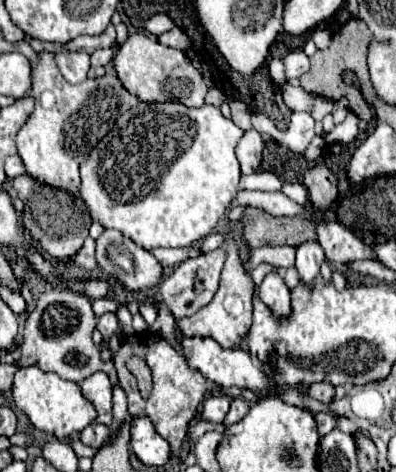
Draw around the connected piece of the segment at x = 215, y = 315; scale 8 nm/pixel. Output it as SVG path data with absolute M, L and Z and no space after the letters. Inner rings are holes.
M228 232L228 240L226 240L226 254L228 260L224 264L222 270L222 278L220 278L220 288L214 294L212 302L206 304L202 310L198 310L196 314L188 316L188 318L180 318L176 322L178 330L188 336L200 336L200 338L212 338L216 340L222 348L238 348L242 338L246 336L250 322L252 322L252 296L254 296L254 282L252 276L246 272L244 262L240 260L240 250L236 244L236 238L232 232Z

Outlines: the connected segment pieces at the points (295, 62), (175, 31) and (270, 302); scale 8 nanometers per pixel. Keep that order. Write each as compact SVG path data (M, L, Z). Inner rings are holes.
M302 50L290 52L282 62L284 62L286 78L300 78L310 68L310 58Z
M172 28L168 32L164 32L162 36L158 36L158 40L166 46L178 48L178 50L188 50L190 48L190 38L180 30L180 28Z
M270 272L264 276L258 288L258 296L276 316L290 314L290 290L278 272Z

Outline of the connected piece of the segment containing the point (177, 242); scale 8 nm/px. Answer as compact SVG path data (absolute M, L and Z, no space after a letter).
M138 102L136 106L132 106L128 112L124 112L118 122L114 124L114 130L110 130L110 134L106 134L106 138L102 138L102 142L98 142L98 146L94 146L94 150L90 150L90 154L86 156L86 162L82 162L80 166L80 196L82 200L88 204L90 216L102 224L102 228L114 228L120 230L122 234L126 234L130 240L134 240L140 248L144 250L154 250L154 248L188 248L194 244L200 244L212 230L214 226L220 222L220 218L228 212L232 198L236 196L236 188L240 182L240 164L236 160L234 148L238 144L238 140L242 138L242 130L232 122L226 120L220 110L216 106L204 104L202 108L188 108L180 102Z

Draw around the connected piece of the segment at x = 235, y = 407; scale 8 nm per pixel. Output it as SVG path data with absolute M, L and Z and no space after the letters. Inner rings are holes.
M234 398L234 400L232 400L232 404L230 404L230 412L228 412L228 416L226 416L224 424L228 426L228 424L234 424L234 422L242 420L242 418L246 416L248 408L250 408L250 406L248 406L248 402L246 402L244 398Z

